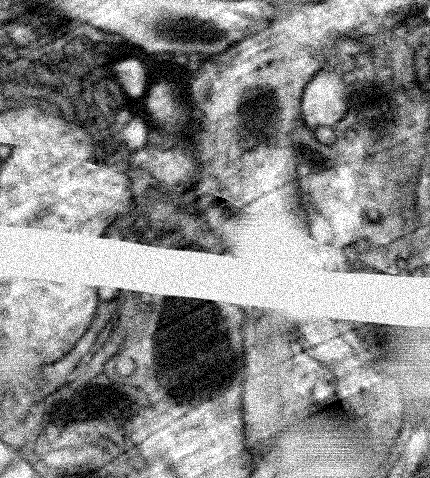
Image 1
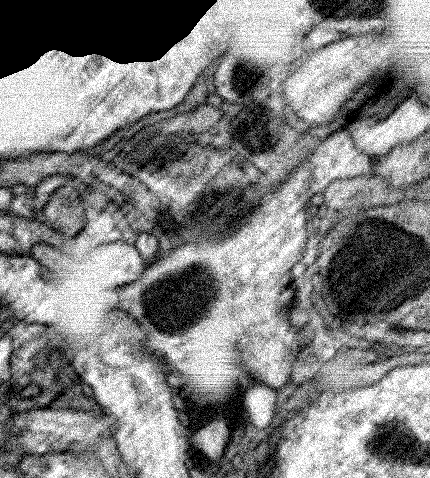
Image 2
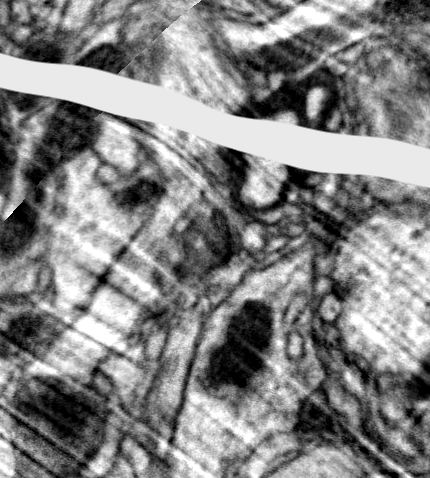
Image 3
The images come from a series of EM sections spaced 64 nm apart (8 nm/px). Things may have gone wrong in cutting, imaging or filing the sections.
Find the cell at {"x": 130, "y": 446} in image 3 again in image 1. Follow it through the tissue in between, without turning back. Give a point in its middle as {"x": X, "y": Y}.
{"x": 267, "y": 468}

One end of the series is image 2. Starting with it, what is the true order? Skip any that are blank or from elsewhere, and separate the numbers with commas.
2, 1, 3

